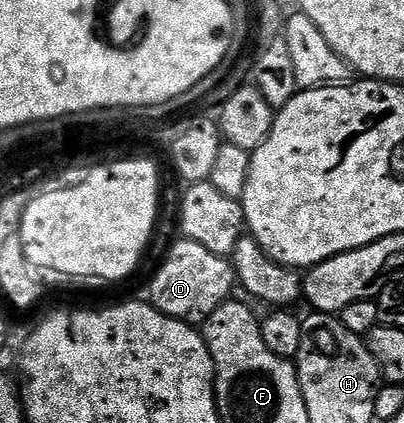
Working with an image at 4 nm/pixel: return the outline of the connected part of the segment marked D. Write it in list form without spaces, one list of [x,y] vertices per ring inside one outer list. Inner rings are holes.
[[[180,238],[178,242],[168,249],[163,264],[151,279],[149,302],[171,319],[202,325],[222,303],[232,298],[237,287],[235,269],[231,266],[230,258],[209,253],[209,249],[205,249],[205,245],[197,245],[197,241]]]

